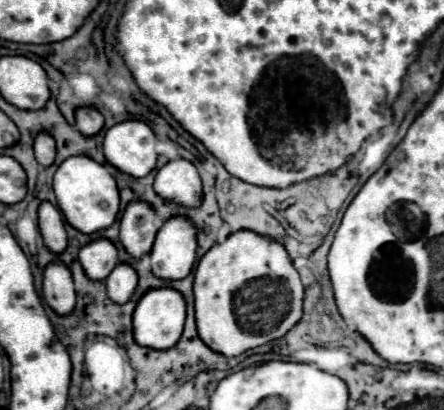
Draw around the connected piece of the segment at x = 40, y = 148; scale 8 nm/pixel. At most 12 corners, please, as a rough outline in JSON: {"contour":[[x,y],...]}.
{"contour":[[48,131],[34,139],[34,151],[40,165],[52,165],[56,141]]}

